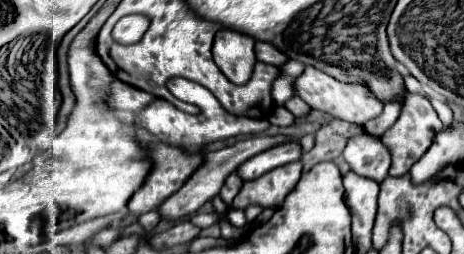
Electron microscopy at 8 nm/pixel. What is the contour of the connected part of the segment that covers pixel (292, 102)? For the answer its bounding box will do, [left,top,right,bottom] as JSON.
[285,95,311,117]

